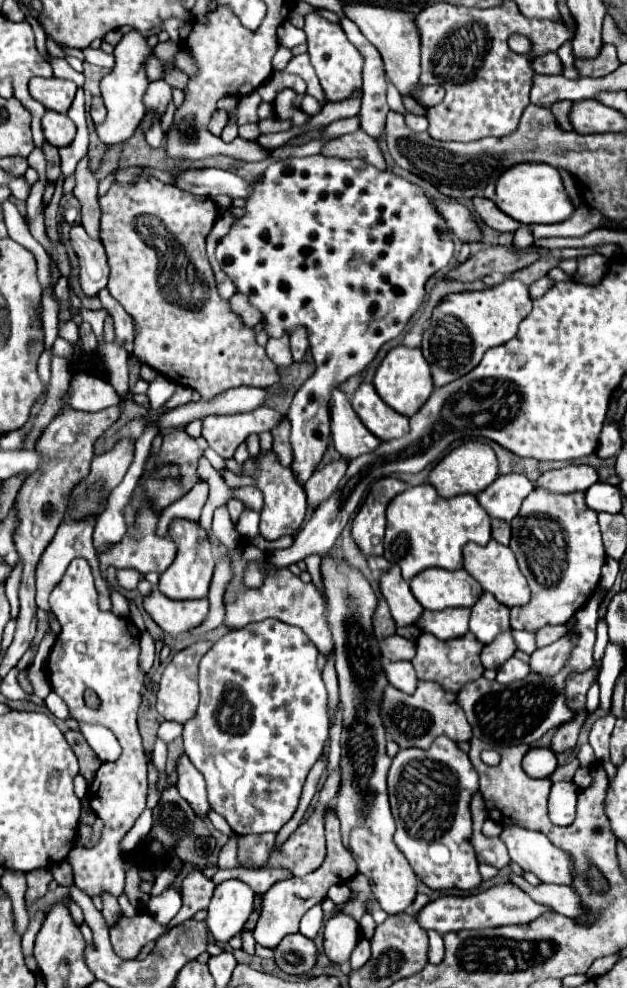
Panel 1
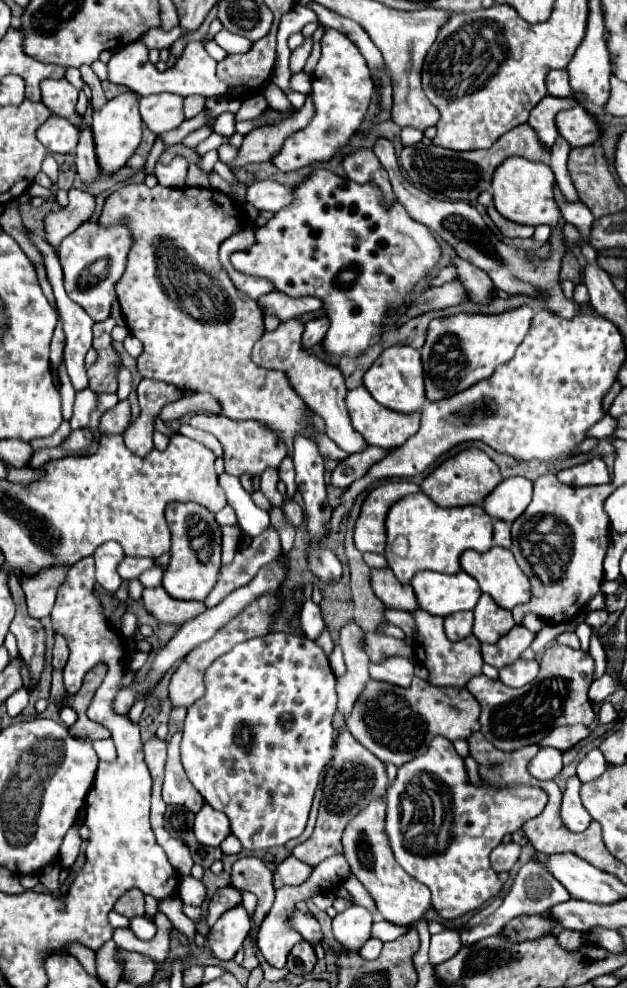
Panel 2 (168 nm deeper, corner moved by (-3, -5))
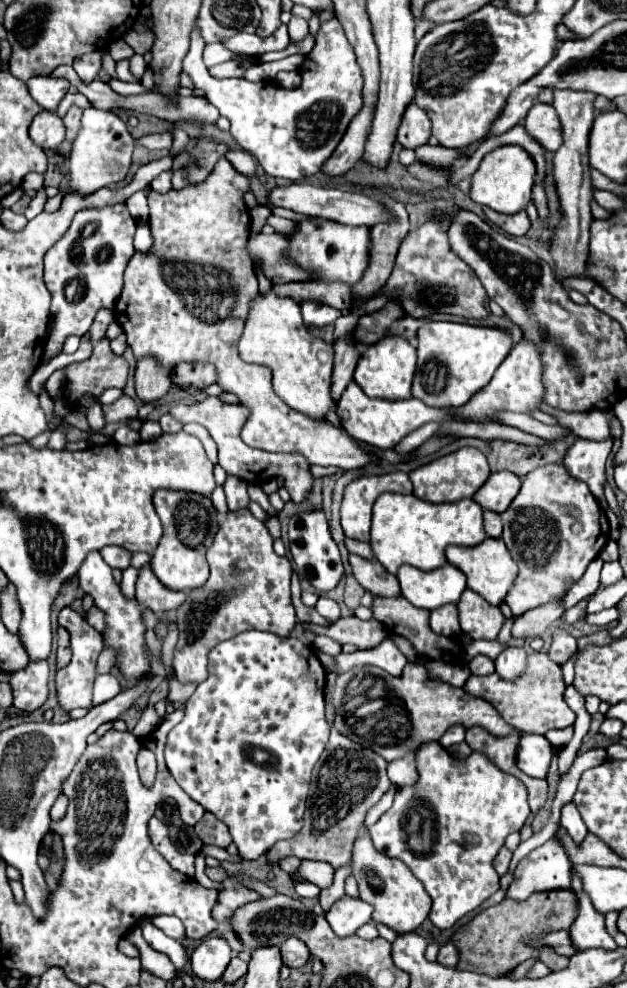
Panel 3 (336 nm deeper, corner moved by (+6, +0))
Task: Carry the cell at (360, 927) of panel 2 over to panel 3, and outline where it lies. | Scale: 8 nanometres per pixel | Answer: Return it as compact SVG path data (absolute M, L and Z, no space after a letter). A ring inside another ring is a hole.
M342 896L326 912L326 920L332 926L334 934L342 938L356 934L356 930L362 924L370 922L370 916L372 916L372 906L360 898L350 898L350 896Z

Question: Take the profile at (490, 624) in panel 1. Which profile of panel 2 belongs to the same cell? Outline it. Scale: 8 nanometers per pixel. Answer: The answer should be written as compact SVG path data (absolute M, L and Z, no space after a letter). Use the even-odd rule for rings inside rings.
M487 593L481 595L473 613L475 613L473 635L481 643L497 643L515 625L511 611L499 607L491 597L487 597Z

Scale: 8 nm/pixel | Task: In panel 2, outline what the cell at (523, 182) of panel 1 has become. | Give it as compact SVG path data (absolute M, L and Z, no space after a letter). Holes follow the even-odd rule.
M511 157L497 167L493 175L493 203L495 209L509 221L521 225L549 225L557 227L561 221L561 209L553 193L555 175L545 163L531 163L523 157Z

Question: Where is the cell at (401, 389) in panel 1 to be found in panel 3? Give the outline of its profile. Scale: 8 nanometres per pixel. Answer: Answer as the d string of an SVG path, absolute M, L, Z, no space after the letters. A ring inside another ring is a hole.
M384 336L376 344L368 346L358 360L354 382L370 396L370 398L386 398L386 400L406 400L412 398L412 378L416 370L416 350L402 336Z

